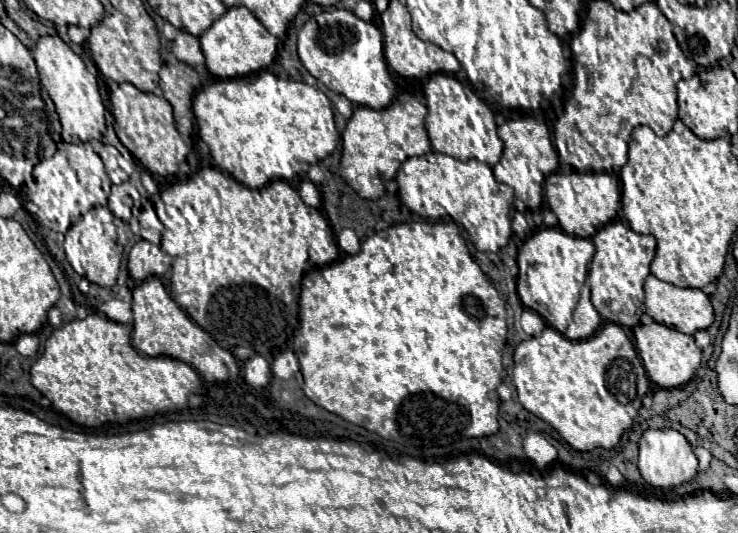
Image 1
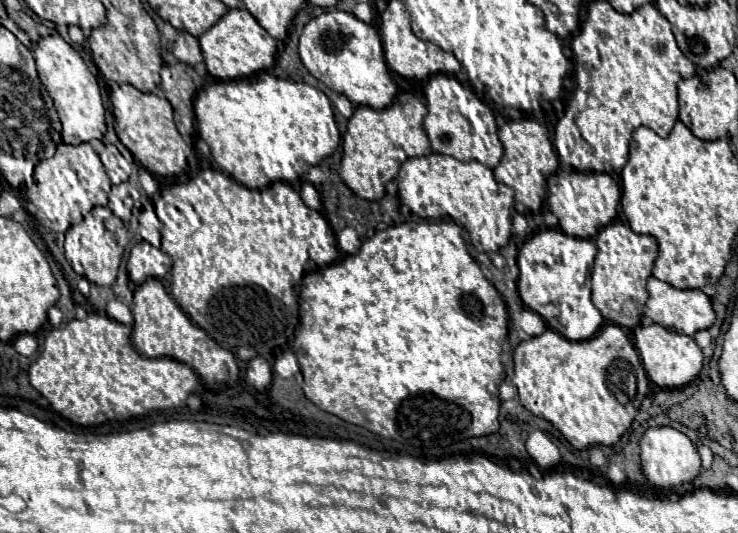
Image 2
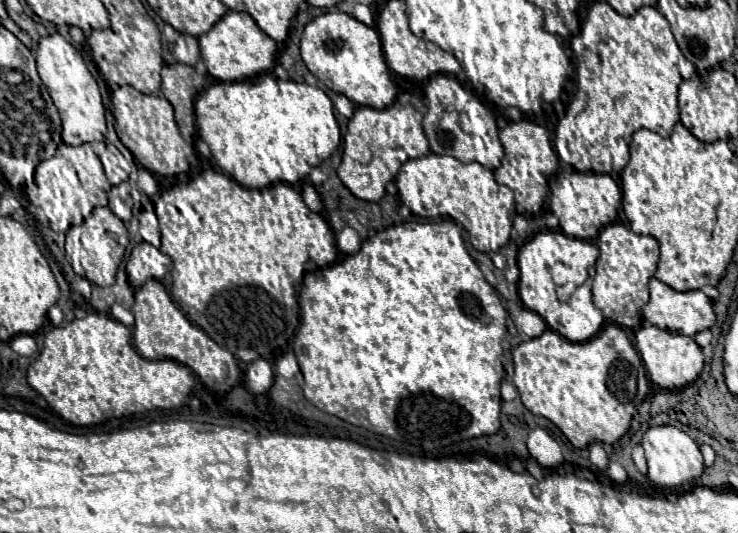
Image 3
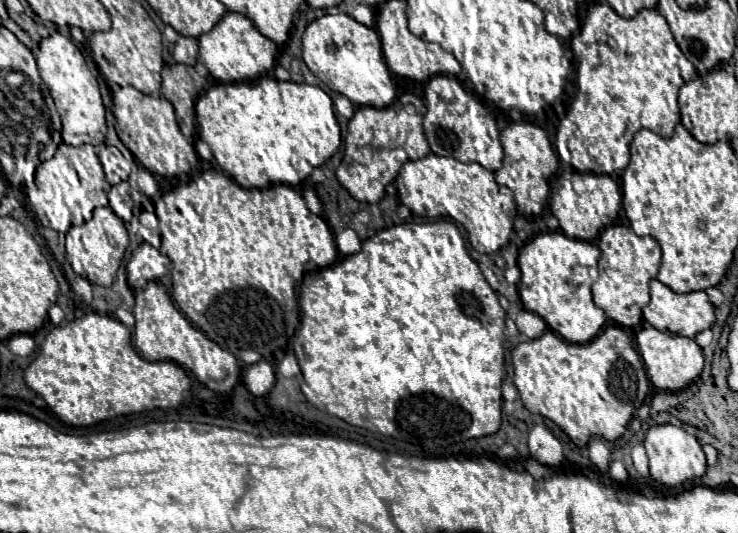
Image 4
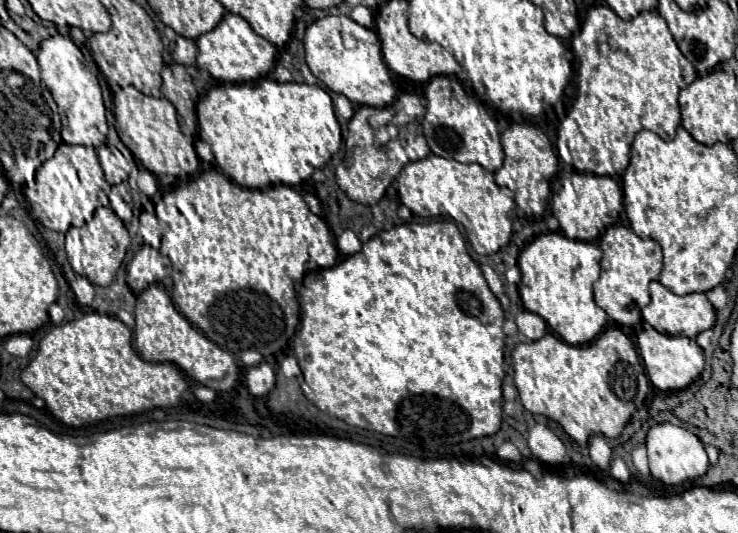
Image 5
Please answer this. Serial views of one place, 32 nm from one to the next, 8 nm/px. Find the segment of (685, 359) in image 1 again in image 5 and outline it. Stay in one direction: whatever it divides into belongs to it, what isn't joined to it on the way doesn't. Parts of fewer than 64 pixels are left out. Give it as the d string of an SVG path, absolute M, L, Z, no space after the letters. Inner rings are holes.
M646 328L638 334L638 352L644 360L646 374L654 388L666 392L666 390L684 390L690 386L704 370L704 354L698 348L696 340L686 336L668 336L660 334L654 328Z

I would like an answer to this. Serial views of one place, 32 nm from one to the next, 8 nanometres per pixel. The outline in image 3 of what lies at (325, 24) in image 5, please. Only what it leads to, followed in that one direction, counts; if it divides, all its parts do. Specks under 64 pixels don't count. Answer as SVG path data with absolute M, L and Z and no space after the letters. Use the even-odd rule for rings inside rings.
M344 12L322 14L314 18L302 34L300 54L306 68L330 90L344 94L350 102L370 108L386 108L396 98L396 85L390 80L380 36L374 28L358 22Z

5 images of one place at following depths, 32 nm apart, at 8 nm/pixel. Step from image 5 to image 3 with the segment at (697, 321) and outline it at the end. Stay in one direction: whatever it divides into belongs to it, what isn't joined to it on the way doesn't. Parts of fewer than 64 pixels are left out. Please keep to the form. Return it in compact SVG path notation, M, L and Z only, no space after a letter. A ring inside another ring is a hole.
M656 278L650 280L648 288L650 288L650 302L642 308L642 314L650 324L664 328L664 330L670 330L670 332L684 334L684 336L696 336L698 332L702 332L714 324L716 316L712 310L712 300L702 290L676 292Z

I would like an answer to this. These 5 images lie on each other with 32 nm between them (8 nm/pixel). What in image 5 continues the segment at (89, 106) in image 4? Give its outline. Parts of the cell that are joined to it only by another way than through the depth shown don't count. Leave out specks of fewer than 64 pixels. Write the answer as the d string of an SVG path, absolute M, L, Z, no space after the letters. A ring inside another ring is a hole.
M52 36L40 44L38 64L42 70L42 80L50 88L52 96L56 94L56 104L62 120L62 140L66 144L82 144L90 148L98 148L104 144L108 134L106 124L106 108L102 100L102 90L98 78L86 68L86 60L80 48L64 36Z

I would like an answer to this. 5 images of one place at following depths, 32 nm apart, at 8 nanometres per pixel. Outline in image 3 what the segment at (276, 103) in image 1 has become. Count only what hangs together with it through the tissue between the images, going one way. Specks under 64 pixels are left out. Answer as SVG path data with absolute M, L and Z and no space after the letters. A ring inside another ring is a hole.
M272 74L210 86L196 100L196 122L218 166L244 188L264 188L274 182L298 184L340 144L330 98L318 86L278 80Z

